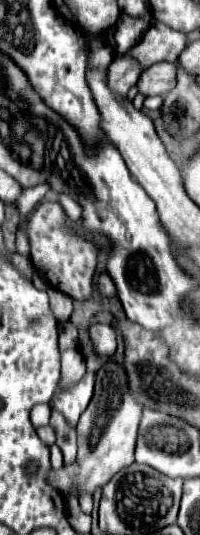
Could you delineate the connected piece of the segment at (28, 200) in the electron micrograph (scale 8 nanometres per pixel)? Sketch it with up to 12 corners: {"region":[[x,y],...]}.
{"region":[[47,184],[27,188],[17,200],[21,220],[49,192]]}

